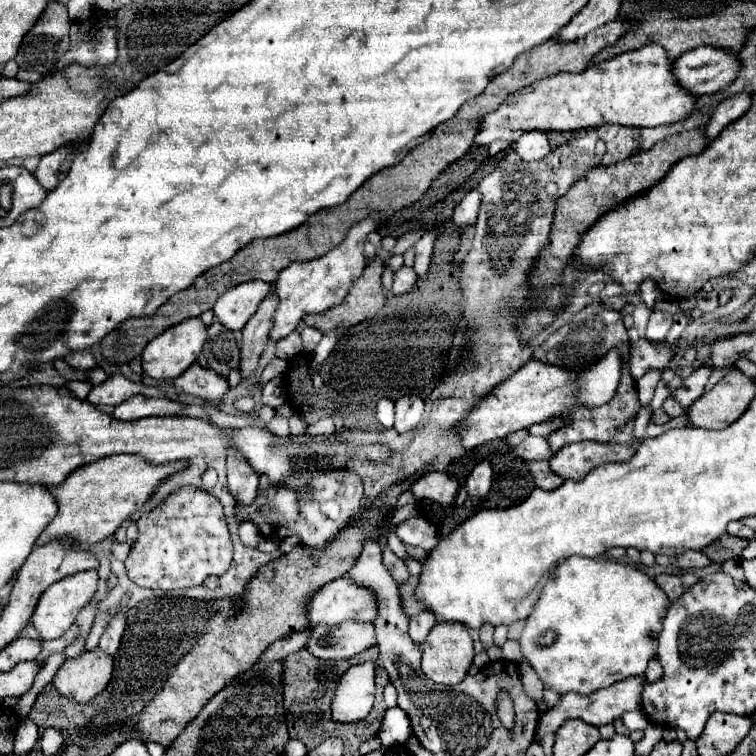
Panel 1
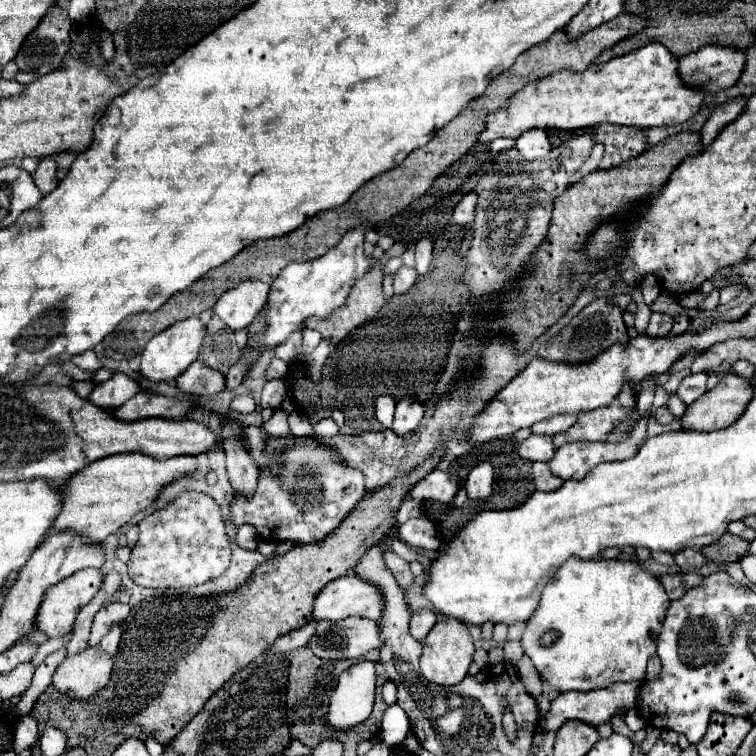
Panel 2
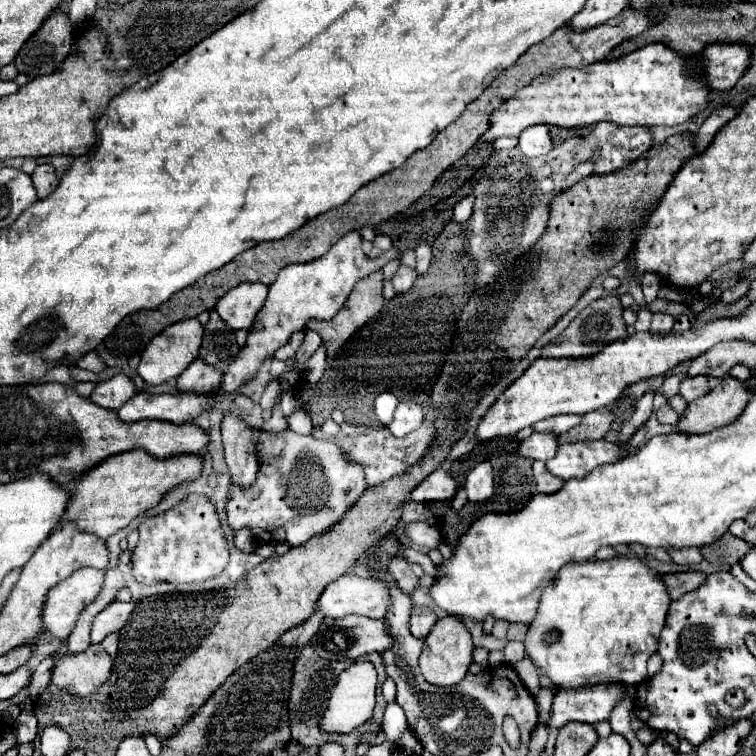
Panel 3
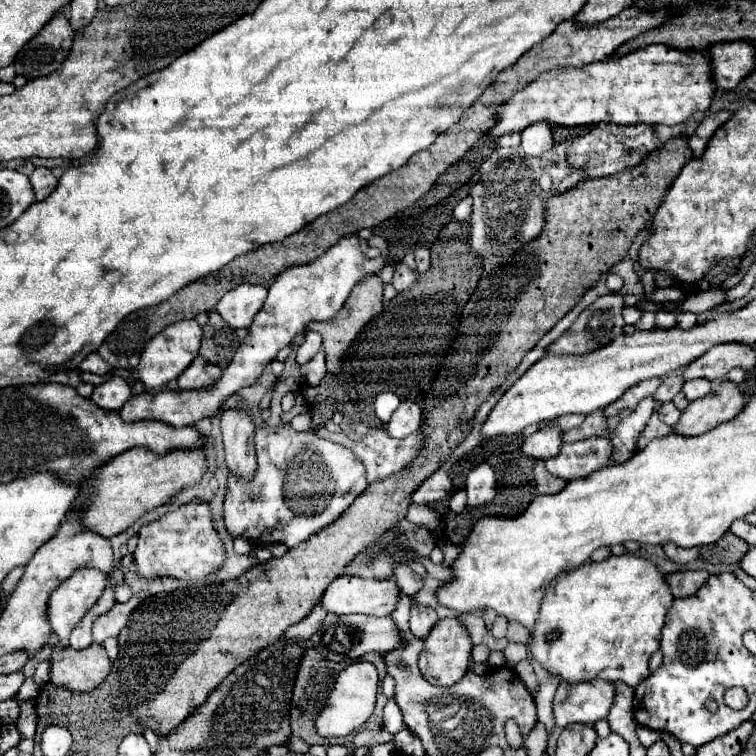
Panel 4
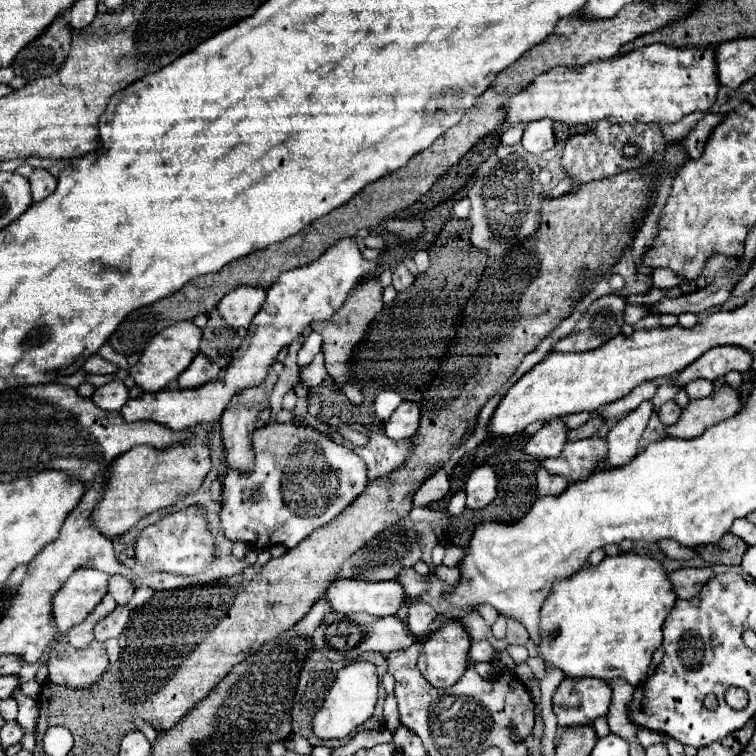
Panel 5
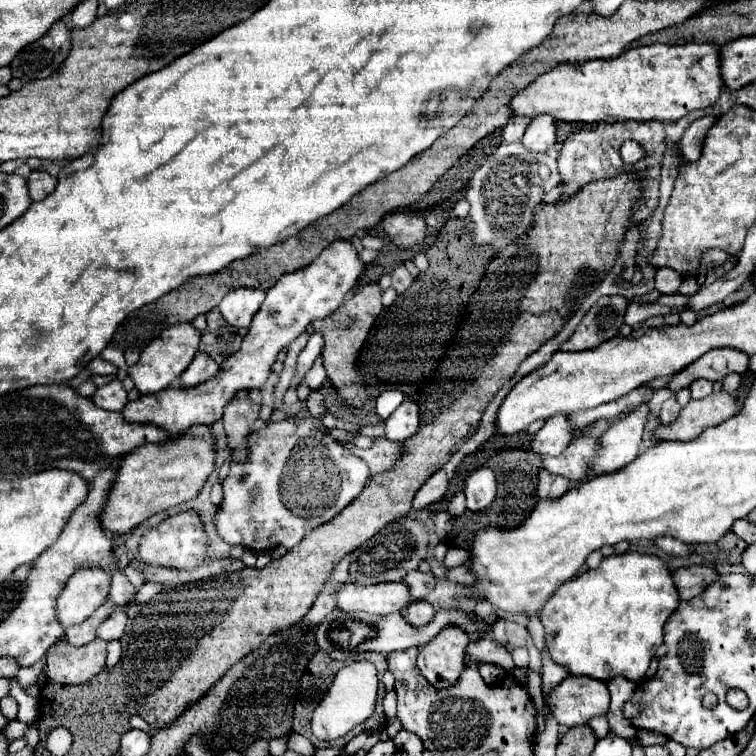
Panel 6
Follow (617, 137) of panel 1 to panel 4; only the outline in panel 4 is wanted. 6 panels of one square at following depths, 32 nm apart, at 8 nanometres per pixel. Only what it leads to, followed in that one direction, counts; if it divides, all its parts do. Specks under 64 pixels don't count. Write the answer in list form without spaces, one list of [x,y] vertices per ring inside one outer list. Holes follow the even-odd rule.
[[[600,122],[596,124],[588,134],[578,136],[570,150],[568,150],[568,160],[574,168],[586,166],[588,168],[588,178],[598,178],[598,176],[610,176],[616,174],[628,166],[640,164],[644,156],[662,144],[656,142],[656,134],[652,126],[616,126],[610,122]]]

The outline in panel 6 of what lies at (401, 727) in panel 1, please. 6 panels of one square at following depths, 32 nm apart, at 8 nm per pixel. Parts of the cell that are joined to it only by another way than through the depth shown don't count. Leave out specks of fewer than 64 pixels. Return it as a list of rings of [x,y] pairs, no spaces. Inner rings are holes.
[[[394,690],[386,692],[386,698],[384,698],[384,714],[388,718],[388,724],[392,724],[394,718],[396,718],[396,694],[394,694]]]

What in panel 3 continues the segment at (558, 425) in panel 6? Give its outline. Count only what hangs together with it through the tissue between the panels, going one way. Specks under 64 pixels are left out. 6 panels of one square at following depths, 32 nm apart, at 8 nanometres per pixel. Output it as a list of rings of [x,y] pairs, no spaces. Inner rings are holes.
[[[534,432],[530,438],[520,442],[520,456],[530,458],[530,460],[550,460],[556,454],[556,436],[554,434],[538,434]]]

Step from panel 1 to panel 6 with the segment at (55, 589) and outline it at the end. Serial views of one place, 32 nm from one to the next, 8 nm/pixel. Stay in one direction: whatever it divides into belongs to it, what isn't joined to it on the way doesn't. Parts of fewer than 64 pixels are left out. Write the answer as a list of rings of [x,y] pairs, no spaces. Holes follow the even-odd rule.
[[[98,568],[76,570],[64,590],[56,598],[56,614],[60,626],[66,630],[82,624],[100,604],[106,602],[110,592],[110,574]]]

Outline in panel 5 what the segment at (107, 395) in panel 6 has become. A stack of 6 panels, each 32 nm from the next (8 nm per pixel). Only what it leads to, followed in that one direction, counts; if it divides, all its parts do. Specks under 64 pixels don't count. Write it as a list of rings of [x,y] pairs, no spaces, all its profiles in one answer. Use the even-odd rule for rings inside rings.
[[[114,378],[112,382],[100,386],[92,394],[92,402],[108,412],[118,412],[128,402],[128,388],[120,378]]]

